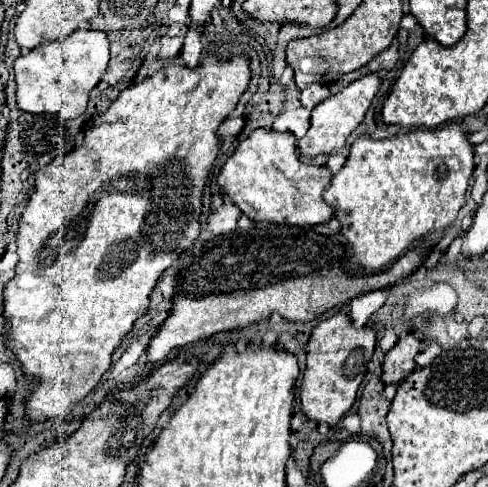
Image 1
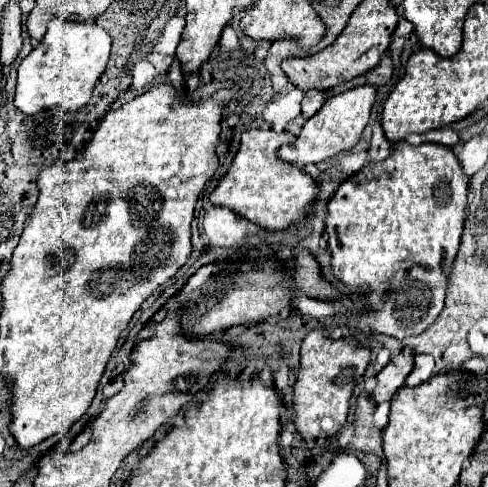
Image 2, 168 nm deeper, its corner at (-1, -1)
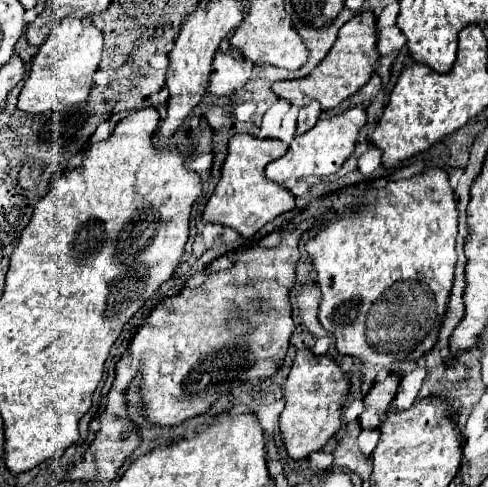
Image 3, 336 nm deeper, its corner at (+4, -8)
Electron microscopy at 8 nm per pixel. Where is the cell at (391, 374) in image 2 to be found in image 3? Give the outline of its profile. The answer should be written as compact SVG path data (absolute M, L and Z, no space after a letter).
M391 372L383 382L375 382L369 390L369 394L365 396L365 412L359 416L361 428L377 428L381 424L383 414L389 410L391 400L397 394L397 386L399 386L401 376Z

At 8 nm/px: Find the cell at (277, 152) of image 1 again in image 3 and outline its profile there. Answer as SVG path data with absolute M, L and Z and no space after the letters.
M235 134L229 140L229 154L221 170L221 180L203 210L203 220L221 222L223 226L235 228L241 236L251 238L267 222L275 220L283 212L293 210L295 196L285 186L265 178L265 166L271 162L271 156L283 156L285 152L287 144L281 140L255 138L251 134Z

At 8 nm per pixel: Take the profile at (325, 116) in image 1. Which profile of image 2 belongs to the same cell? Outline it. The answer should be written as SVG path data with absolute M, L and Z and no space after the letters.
M362 85L362 87L348 89L348 91L332 97L332 99L328 99L322 105L322 109L304 123L296 141L292 145L284 145L284 147L278 149L278 157L286 163L304 167L308 163L328 161L338 153L350 151L352 147L356 147L364 127L368 125L370 111L372 111L372 105L374 105L374 97L376 97L376 89L372 85Z

